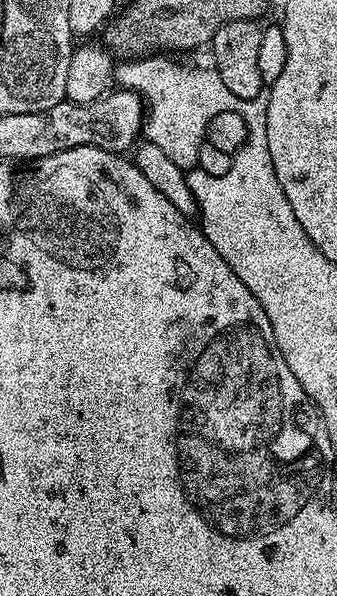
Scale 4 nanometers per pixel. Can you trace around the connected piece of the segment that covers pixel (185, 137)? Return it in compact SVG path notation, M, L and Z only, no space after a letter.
M145 56L129 58L116 66L115 85L120 88L141 88L146 99L146 117L142 127L143 137L150 144L162 148L174 164L181 166L185 172L196 166L198 152L208 136L208 125L218 112L242 111L249 120L264 117L266 105L263 97L239 98L222 84L222 76L214 68L195 70L192 66L179 66L171 62L168 56Z

